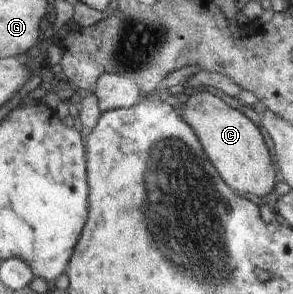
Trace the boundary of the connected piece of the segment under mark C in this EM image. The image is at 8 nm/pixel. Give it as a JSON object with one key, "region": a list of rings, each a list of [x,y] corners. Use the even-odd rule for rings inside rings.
{"region":[[[195,91],[182,105],[182,115],[196,134],[201,134],[201,142],[205,142],[205,154],[209,154],[209,162],[217,166],[221,178],[235,194],[253,194],[265,196],[275,186],[275,166],[271,162],[271,154],[263,142],[259,128],[239,110],[227,106],[223,100],[209,92]]]}

